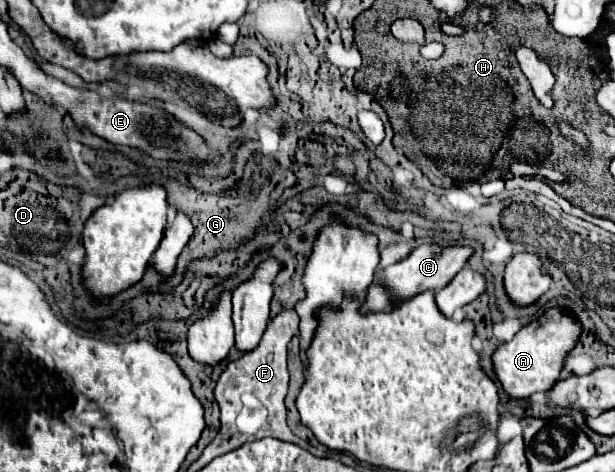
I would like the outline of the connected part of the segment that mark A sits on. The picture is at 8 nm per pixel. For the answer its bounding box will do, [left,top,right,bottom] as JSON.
[494,306,582,398]

